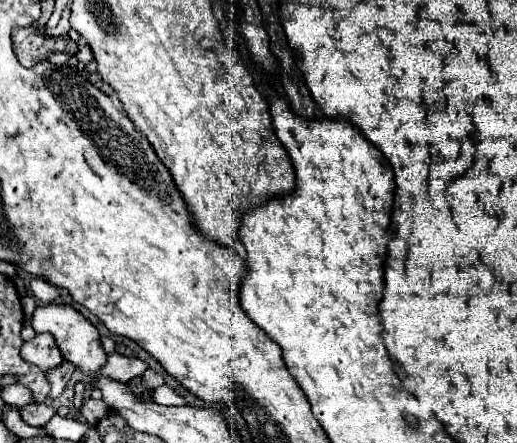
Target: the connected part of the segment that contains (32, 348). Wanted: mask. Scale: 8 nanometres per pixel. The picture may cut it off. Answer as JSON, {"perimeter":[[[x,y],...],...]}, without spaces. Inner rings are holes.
{"perimeter":[[[36,333],[34,339],[24,341],[20,355],[24,361],[34,363],[42,371],[48,371],[48,369],[56,367],[58,363],[62,363],[60,349],[50,333]]]}

